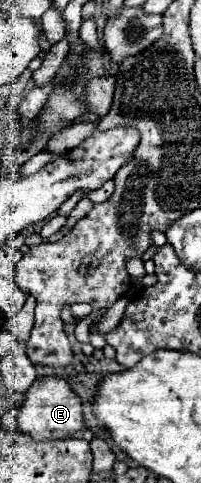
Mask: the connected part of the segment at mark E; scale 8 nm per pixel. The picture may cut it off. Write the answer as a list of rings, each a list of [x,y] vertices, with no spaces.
[[[41,377],[35,379],[33,385],[25,393],[25,401],[17,415],[17,427],[31,435],[35,441],[45,439],[63,439],[75,437],[83,427],[83,409],[81,397],[71,389],[71,385],[61,377]]]

